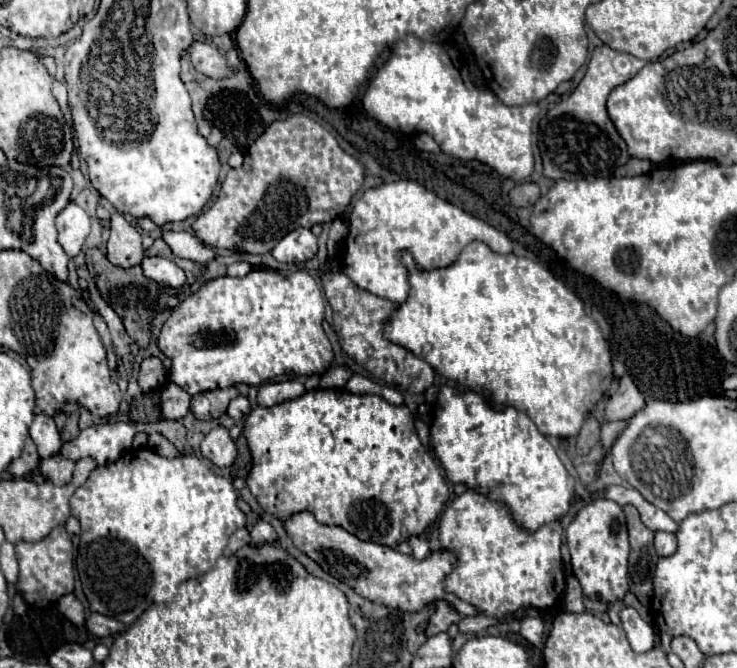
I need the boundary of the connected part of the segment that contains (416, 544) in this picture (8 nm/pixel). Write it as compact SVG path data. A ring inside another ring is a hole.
M409 538L409 544L411 544L413 556L415 556L417 560L427 558L427 554L429 554L429 544L427 544L425 540L421 540L421 538Z

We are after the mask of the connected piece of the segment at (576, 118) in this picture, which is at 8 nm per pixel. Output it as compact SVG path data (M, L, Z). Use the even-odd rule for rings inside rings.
M597 46L591 54L589 68L577 88L551 108L539 124L539 150L543 158L543 174L551 180L595 180L609 178L629 160L627 144L607 116L607 96L611 90L633 78L647 62L627 52Z

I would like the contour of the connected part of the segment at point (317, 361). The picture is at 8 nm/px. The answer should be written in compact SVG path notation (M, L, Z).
M253 268L245 278L219 276L185 300L161 292L153 310L171 310L157 346L171 360L169 380L191 396L239 382L257 386L281 374L323 374L333 358L321 328L325 297L307 272L283 276L271 268Z

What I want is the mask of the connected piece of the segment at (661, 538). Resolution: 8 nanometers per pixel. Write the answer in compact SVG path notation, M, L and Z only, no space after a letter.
M655 532L655 550L659 556L671 556L677 550L677 538L671 532Z

